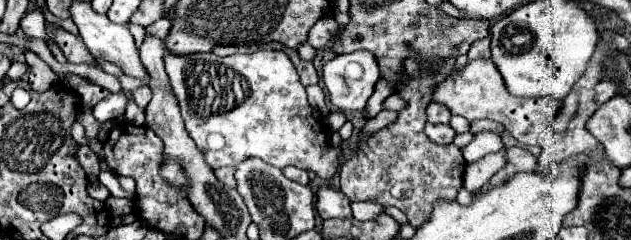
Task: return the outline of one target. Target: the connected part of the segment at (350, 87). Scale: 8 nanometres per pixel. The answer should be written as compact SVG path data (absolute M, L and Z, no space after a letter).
M356 50L350 54L340 54L334 60L326 62L322 68L322 78L330 96L330 102L342 110L342 112L360 112L366 108L368 98L374 92L374 84L380 78L378 76L378 64L376 64L376 56L368 50Z

